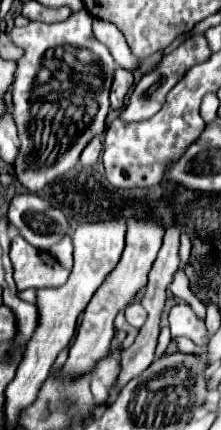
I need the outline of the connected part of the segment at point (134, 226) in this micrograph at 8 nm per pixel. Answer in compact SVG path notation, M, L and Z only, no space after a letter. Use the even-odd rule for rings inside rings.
M128 221L126 249L122 253L120 263L106 277L106 281L100 285L100 289L94 293L92 301L88 303L88 307L82 313L78 335L76 335L72 347L70 347L70 355L68 355L68 361L64 365L64 375L66 377L86 373L88 369L94 367L94 363L98 359L108 355L110 343L112 343L112 337L114 337L114 319L116 319L118 311L126 309L132 303L134 295L146 285L148 273L150 273L152 261L156 259L156 253L160 249L162 237L164 237L164 229L158 223L152 223L152 221Z

